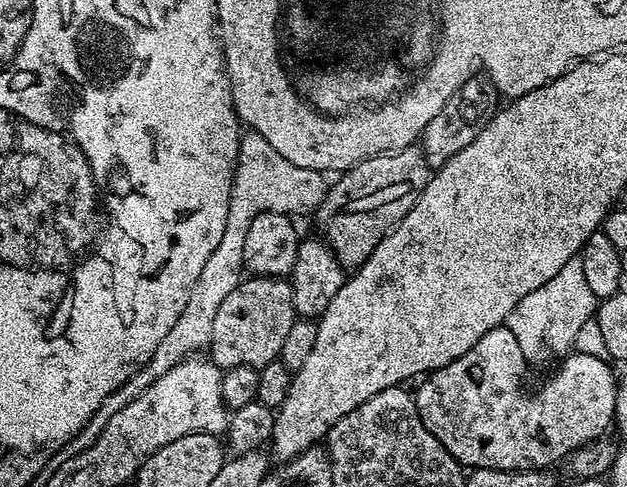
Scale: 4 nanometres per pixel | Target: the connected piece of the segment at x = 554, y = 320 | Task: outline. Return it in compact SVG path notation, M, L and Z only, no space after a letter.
M580 256L573 257L552 277L547 283L538 287L531 294L520 299L505 319L505 327L517 341L517 350L523 354L525 359L538 363L546 359L560 359L565 356L574 346L573 343L585 327L586 323L593 320L597 314L598 299L589 288L588 282L585 281L584 266L580 262Z

